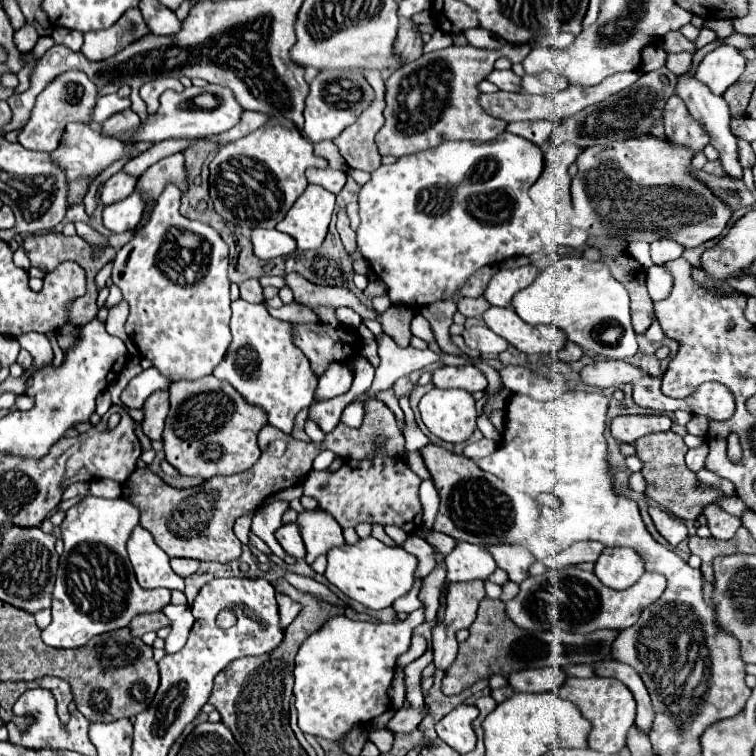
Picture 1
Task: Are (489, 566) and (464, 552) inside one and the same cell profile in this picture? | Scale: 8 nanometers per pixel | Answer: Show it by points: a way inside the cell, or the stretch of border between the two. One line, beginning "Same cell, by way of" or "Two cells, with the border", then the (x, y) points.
Same cell, by way of (477, 561)

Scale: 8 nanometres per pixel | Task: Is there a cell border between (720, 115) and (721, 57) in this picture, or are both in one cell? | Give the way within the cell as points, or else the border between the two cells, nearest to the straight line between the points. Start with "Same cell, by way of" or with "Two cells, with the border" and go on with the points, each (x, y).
Two cells, with the border (694, 75), (694, 78), (697, 79), (698, 82), (704, 83), (715, 95), (723, 96)

